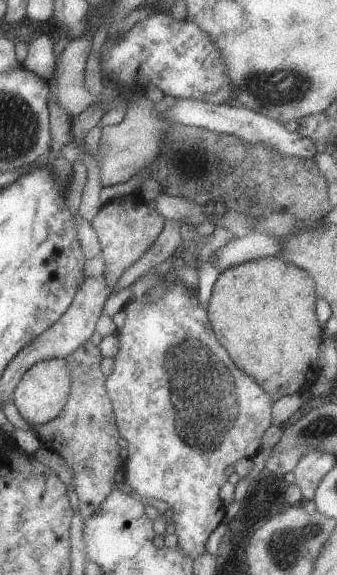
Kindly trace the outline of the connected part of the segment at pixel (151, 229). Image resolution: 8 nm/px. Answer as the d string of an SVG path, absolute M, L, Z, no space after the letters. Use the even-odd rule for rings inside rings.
M140 191L121 195L105 203L93 222L104 247L106 282L115 292L121 285L121 277L143 259L169 225L169 219L158 209L157 199L147 201Z

